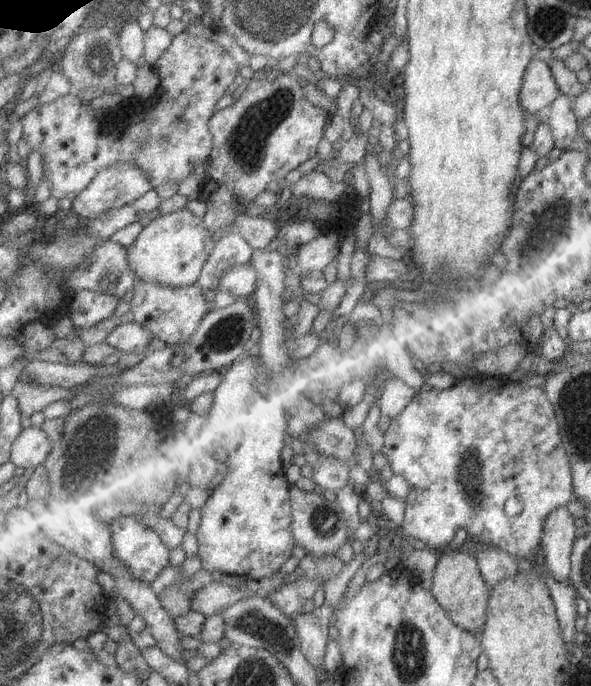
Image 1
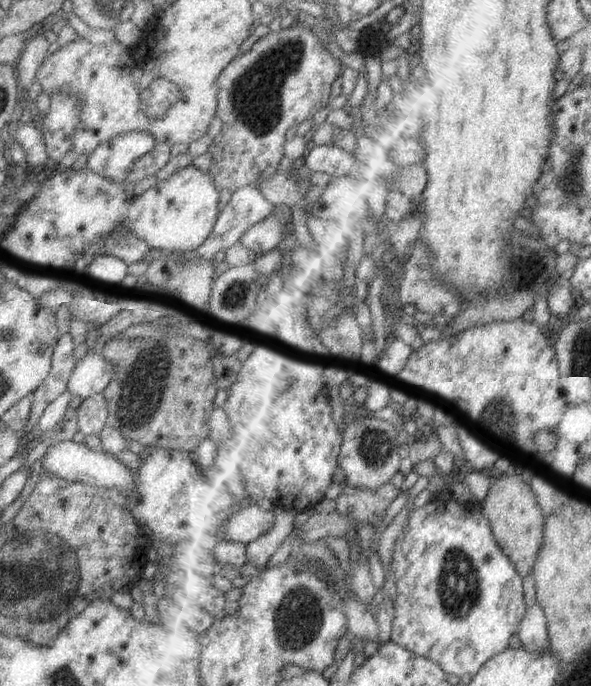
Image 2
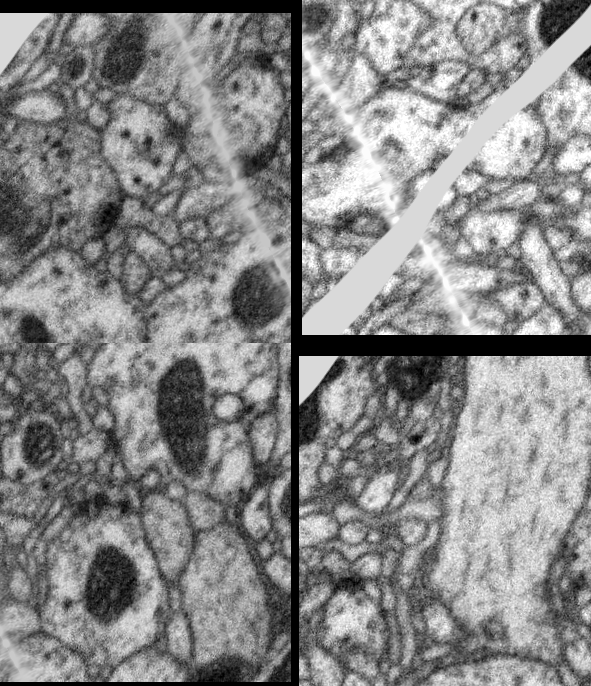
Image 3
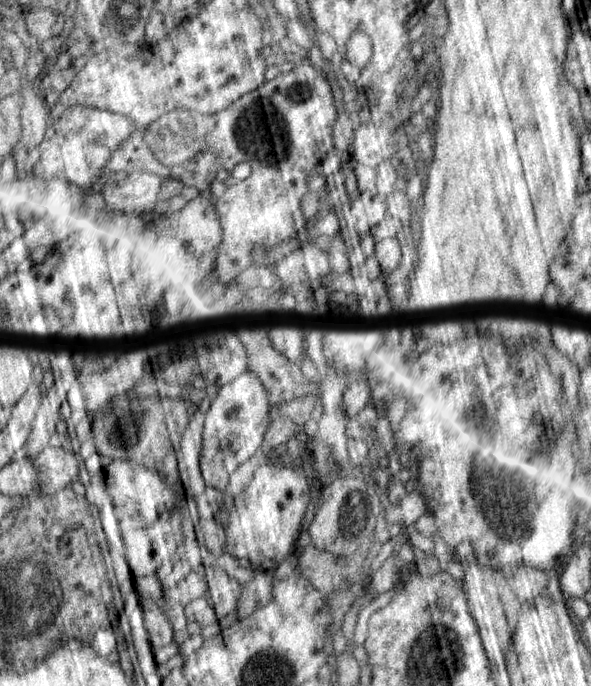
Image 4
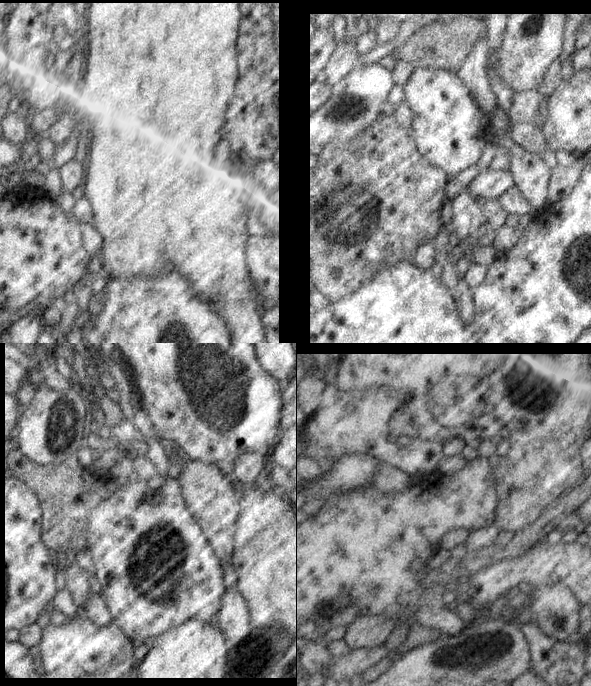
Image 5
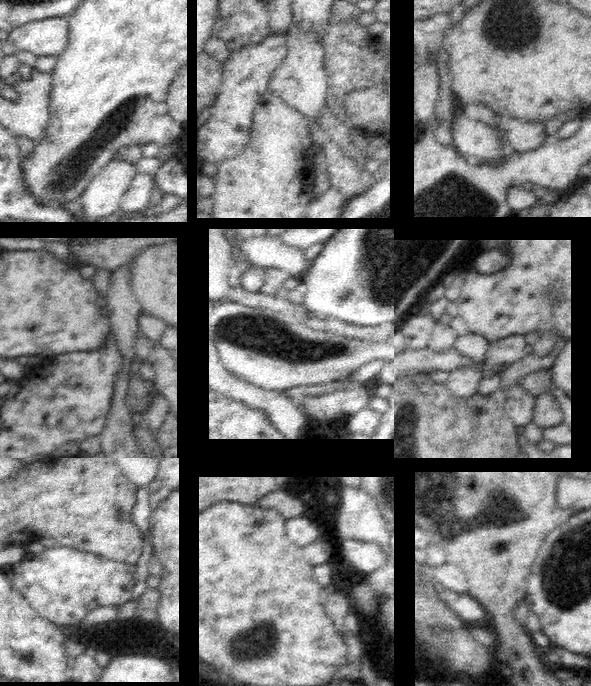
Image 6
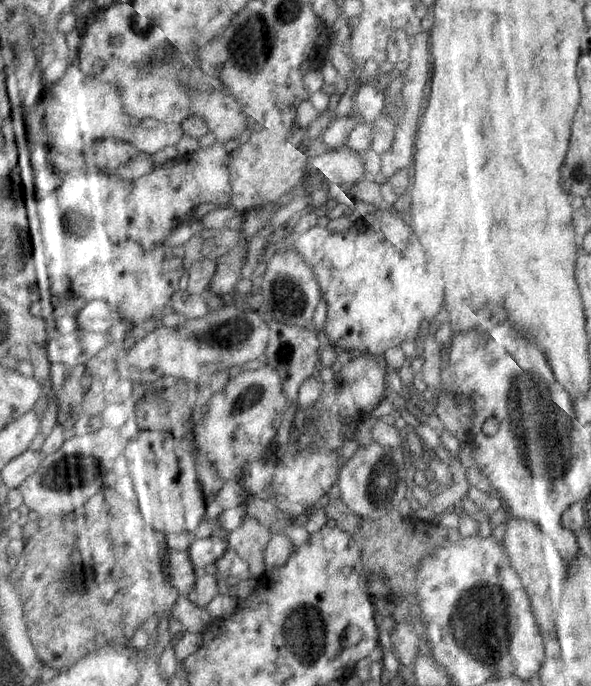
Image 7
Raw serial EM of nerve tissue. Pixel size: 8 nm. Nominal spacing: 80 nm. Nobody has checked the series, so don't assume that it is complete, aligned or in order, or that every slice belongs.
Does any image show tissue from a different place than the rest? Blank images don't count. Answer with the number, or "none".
6

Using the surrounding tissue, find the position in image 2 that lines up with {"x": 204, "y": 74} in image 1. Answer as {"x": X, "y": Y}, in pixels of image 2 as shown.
{"x": 217, "y": 24}

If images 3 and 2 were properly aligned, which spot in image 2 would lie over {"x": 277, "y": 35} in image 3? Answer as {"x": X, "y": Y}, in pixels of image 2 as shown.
{"x": 330, "y": 375}

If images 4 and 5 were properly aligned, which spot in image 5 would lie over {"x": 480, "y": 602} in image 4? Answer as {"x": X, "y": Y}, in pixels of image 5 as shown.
{"x": 194, "y": 489}

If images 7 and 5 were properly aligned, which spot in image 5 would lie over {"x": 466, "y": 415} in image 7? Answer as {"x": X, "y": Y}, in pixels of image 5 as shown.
{"x": 142, "y": 366}

